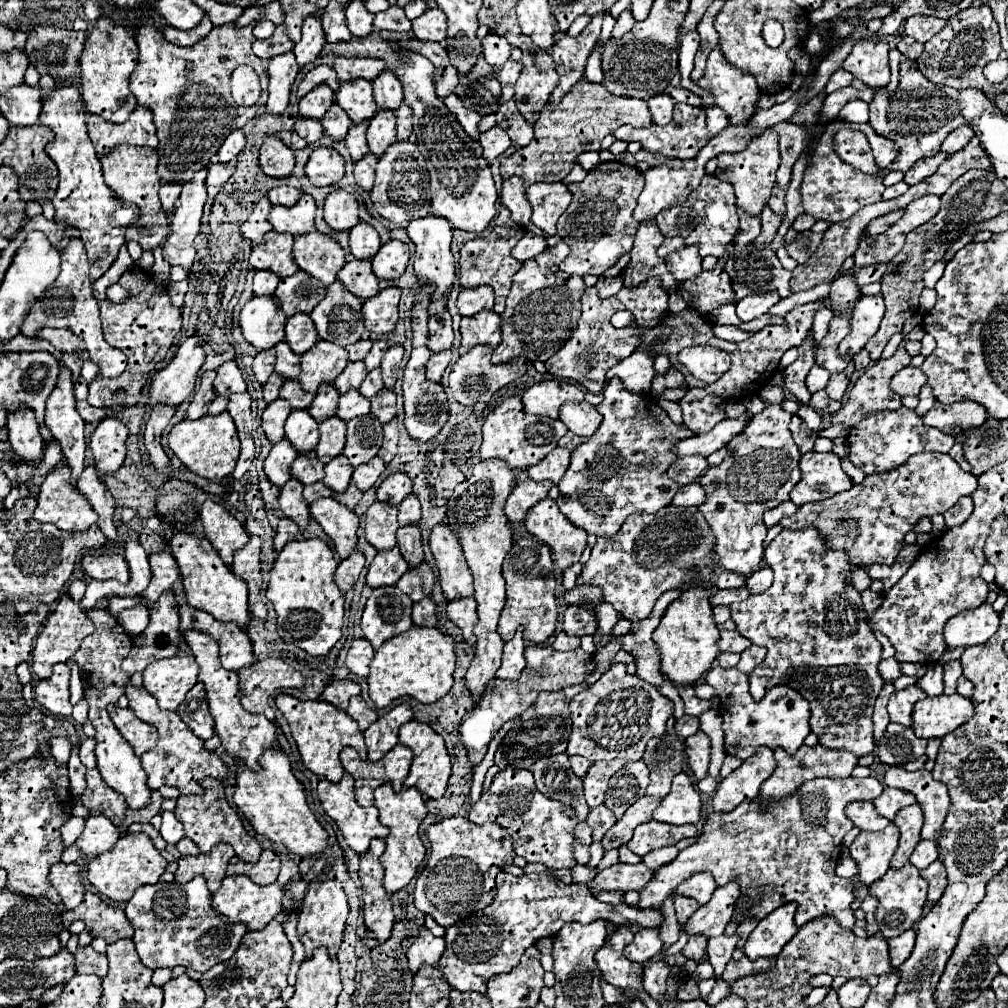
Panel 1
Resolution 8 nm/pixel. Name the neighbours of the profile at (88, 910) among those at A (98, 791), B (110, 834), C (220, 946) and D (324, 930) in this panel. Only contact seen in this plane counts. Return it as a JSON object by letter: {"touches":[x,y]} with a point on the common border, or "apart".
{"A":"apart","B":"apart","C":{"touches":[130,923]},"D":"apart"}

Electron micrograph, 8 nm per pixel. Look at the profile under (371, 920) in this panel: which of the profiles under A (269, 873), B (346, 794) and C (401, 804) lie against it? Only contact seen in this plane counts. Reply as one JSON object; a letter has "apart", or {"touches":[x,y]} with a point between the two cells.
{"A":"apart","B":{"touches":[369,844]},"C":{"touches":[383,868]}}

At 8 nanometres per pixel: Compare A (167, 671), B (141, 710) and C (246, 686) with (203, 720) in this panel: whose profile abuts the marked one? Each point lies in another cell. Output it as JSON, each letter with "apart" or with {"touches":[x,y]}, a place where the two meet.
{"A":{"touches":[186,694]},"B":{"touches":[187,727]},"C":"apart"}

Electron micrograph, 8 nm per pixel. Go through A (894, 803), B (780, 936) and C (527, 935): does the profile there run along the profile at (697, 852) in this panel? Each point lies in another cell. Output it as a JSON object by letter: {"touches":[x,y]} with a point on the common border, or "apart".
{"A":{"touches":[880,794]},"B":{"touches":[782,905]},"C":{"touches":[646,908]}}

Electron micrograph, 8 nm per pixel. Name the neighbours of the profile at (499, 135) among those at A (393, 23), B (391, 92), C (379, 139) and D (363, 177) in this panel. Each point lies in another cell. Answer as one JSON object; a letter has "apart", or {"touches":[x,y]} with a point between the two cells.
{"A":"apart","B":"apart","C":"apart","D":"apart"}

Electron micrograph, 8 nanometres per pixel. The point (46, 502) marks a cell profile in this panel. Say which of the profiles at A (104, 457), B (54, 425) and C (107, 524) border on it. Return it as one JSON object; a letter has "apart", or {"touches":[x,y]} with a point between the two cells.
{"A":"apart","B":{"touches":[70,474]},"C":{"touches":[88,501]}}

